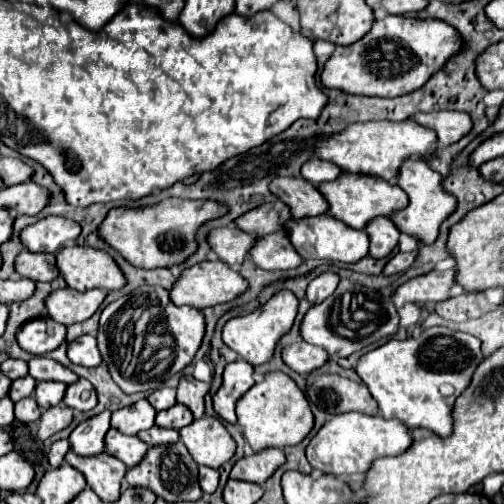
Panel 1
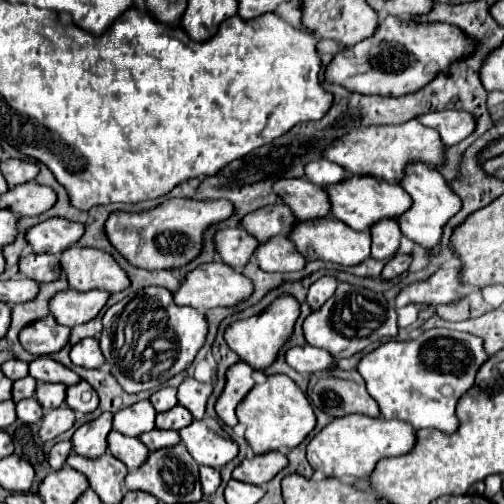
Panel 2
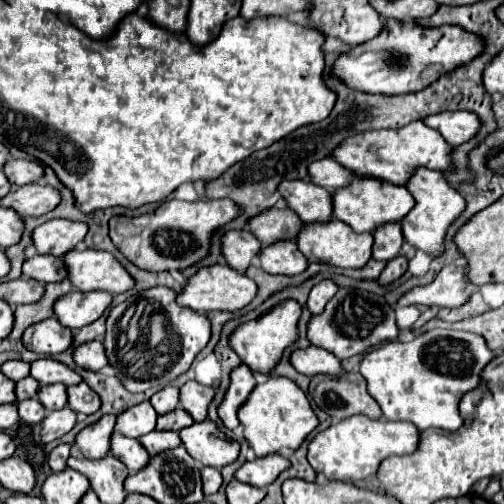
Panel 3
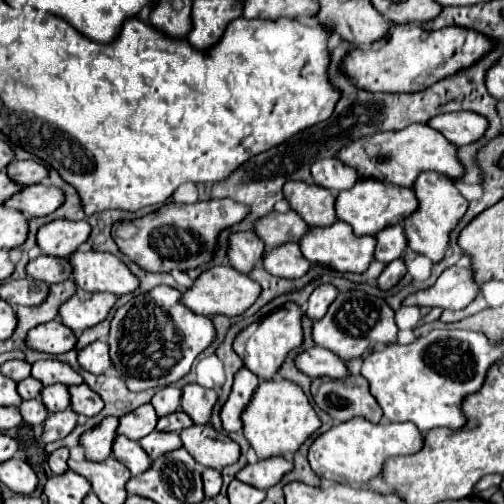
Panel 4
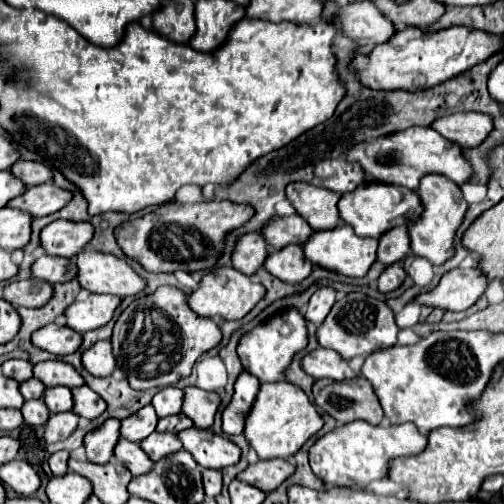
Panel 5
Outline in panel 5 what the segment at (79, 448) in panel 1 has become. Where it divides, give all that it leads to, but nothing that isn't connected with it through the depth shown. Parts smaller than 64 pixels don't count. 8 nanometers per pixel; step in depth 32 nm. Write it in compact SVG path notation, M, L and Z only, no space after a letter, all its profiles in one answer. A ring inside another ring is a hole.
M108 418L100 428L84 436L84 448L90 462L106 464L112 458L112 450L116 446L116 440L120 438L118 428L120 428L120 420Z

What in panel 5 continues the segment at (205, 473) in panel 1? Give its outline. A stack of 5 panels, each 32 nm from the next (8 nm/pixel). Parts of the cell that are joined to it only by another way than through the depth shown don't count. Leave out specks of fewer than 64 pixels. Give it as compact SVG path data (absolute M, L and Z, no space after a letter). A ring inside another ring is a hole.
M204 470L202 472L204 478L204 490L206 490L206 498L214 498L220 494L222 490L222 474L218 470Z

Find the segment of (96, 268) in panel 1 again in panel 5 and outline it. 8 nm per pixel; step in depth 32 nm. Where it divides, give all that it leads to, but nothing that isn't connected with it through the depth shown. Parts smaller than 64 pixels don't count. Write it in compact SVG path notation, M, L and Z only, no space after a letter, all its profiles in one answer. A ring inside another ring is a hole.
M104 252L76 254L78 276L76 280L88 292L134 296L144 288L144 280L120 258Z

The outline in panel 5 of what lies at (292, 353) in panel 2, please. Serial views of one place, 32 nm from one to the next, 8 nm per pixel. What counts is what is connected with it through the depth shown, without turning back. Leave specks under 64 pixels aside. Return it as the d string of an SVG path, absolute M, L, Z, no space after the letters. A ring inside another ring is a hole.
M316 348L310 354L304 354L304 358L300 360L302 368L306 374L310 374L312 378L330 378L330 380L346 380L346 378L354 378L356 374L350 370L348 362L332 350L324 350L324 348Z

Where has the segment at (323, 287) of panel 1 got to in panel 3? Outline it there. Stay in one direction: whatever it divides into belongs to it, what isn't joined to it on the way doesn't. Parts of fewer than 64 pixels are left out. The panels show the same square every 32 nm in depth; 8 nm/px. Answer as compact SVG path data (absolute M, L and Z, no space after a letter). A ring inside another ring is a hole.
M322 280L322 282L318 282L312 290L310 290L310 296L308 296L308 302L306 302L306 306L308 306L308 310L312 312L312 314L320 314L322 310L324 310L324 304L336 294L336 284L332 282L332 280Z

